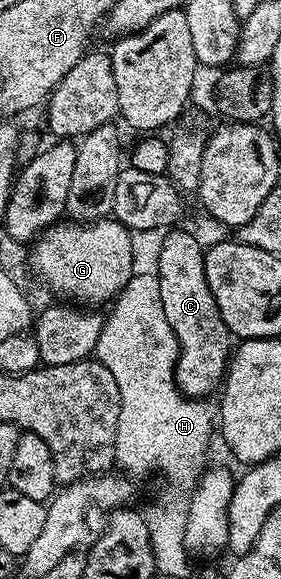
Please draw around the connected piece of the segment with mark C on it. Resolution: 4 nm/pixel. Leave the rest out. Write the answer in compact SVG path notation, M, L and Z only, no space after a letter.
M172 228L163 235L160 242L160 251L156 254L156 267L154 273L158 278L158 289L162 291L162 312L166 312L166 320L170 328L174 328L174 336L180 345L180 355L176 361L176 389L185 398L193 400L204 400L209 396L212 389L223 383L224 375L230 361L230 333L222 320L218 304L215 303L213 292L206 282L206 271L204 265L205 247L188 230Z

